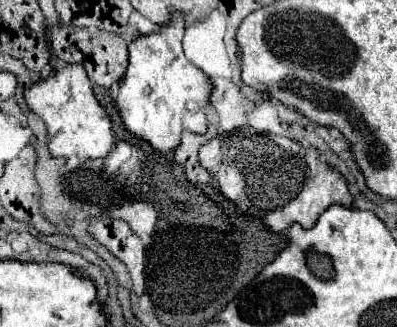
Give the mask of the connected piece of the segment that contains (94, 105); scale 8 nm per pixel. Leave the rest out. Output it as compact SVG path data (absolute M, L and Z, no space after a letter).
M66 64L48 78L34 82L24 90L28 108L48 128L48 150L52 156L78 156L78 158L104 158L112 148L112 122L106 110L98 104L90 80L82 64Z

